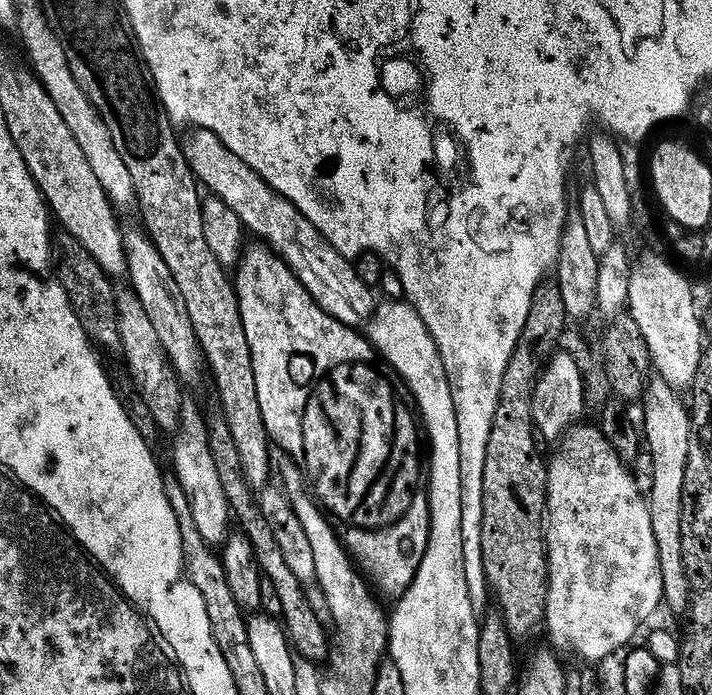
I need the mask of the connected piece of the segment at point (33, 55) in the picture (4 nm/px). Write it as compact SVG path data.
M21 7L18 12L19 20L20 34L24 38L28 56L32 59L30 66L40 80L40 85L50 94L54 106L58 106L58 114L62 114L66 126L70 126L70 134L74 134L82 154L86 154L86 162L90 162L98 182L102 182L102 190L106 190L108 199L119 209L135 209L137 199L134 181L130 178L130 172L126 170L126 164L122 162L117 147L114 146L114 139L111 138L106 122L100 116L98 109L92 105L91 98L84 93L78 78L74 76L65 41L58 35L57 29L49 23L43 7Z

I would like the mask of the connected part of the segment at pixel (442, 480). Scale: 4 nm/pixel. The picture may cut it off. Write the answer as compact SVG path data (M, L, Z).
M400 300L393 304L381 303L373 311L368 324L372 325L366 329L366 335L389 366L406 378L410 390L414 390L416 406L422 410L422 428L424 424L428 431L428 444L432 447L432 469L429 467L426 472L429 496L463 496L458 419L454 410L452 387L446 378L446 366L426 322L411 304Z

